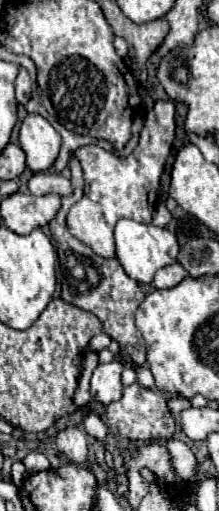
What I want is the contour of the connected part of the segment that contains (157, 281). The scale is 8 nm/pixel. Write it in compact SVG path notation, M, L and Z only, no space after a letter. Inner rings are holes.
M170 264L160 268L154 278L152 278L152 288L174 288L176 284L180 284L188 274L184 272L184 268L180 268L180 264Z

